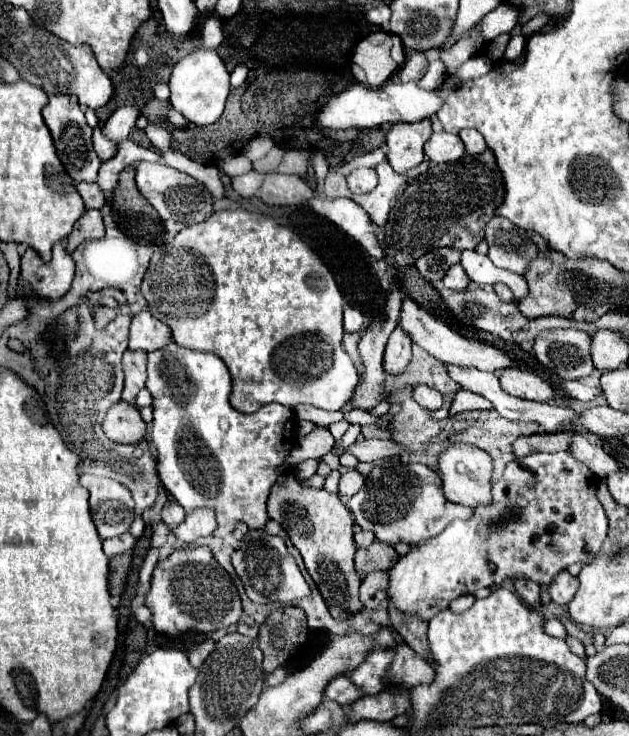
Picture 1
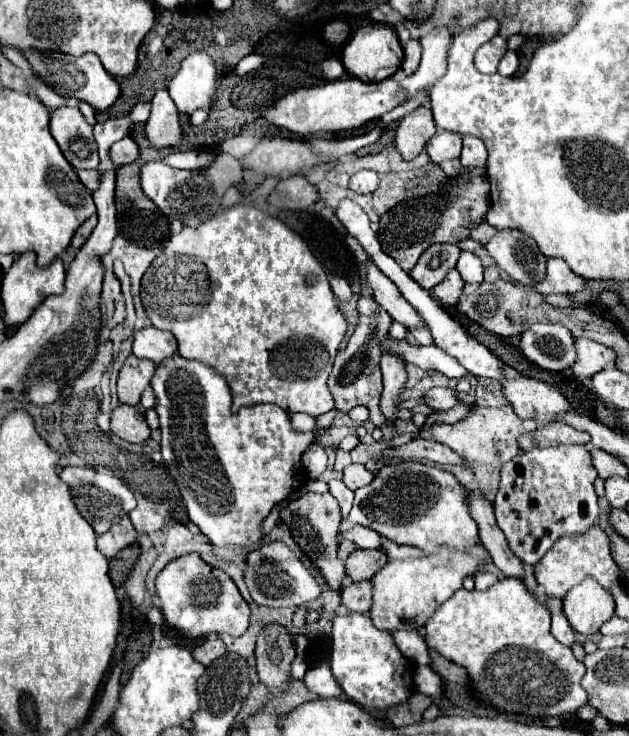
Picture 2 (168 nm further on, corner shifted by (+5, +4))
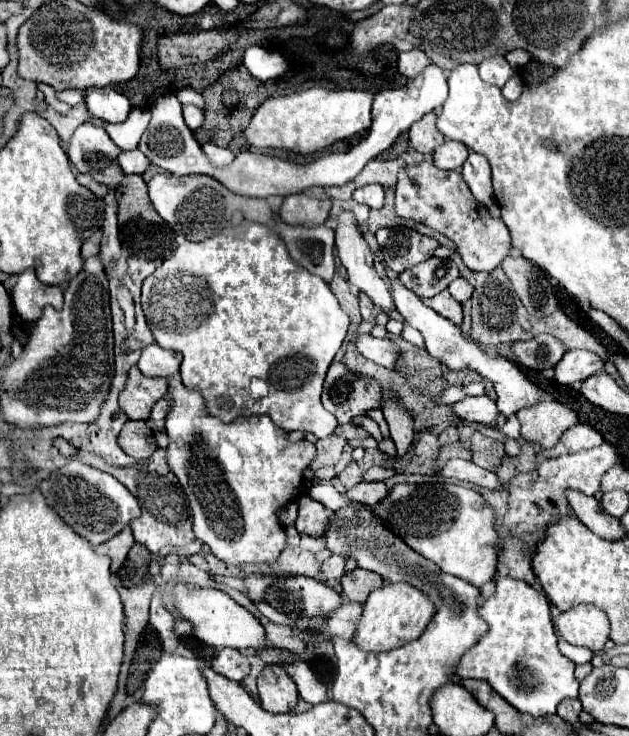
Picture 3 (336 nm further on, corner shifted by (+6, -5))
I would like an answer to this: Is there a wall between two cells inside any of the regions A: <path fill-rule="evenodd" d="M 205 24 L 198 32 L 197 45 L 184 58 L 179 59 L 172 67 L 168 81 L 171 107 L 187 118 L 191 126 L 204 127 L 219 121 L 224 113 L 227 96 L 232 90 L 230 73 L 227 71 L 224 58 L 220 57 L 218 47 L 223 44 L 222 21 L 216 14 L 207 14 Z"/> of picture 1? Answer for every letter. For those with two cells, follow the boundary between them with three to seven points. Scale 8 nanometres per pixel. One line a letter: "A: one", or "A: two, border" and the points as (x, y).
A: one

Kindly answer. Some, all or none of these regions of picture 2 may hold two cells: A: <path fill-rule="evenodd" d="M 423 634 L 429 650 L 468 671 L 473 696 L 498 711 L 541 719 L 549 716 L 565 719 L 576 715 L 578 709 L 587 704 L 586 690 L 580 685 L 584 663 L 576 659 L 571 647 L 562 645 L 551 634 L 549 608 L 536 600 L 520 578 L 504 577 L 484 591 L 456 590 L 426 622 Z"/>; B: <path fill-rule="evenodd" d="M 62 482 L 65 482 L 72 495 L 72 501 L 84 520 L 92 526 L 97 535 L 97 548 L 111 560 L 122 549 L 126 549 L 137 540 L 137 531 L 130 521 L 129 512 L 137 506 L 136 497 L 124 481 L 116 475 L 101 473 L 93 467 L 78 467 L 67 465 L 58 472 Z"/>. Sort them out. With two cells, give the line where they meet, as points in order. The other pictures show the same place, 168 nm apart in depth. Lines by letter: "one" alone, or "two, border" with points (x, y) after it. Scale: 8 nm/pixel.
A: one
B: two, border (128, 515), (124, 514), (103, 533), (97, 535)

